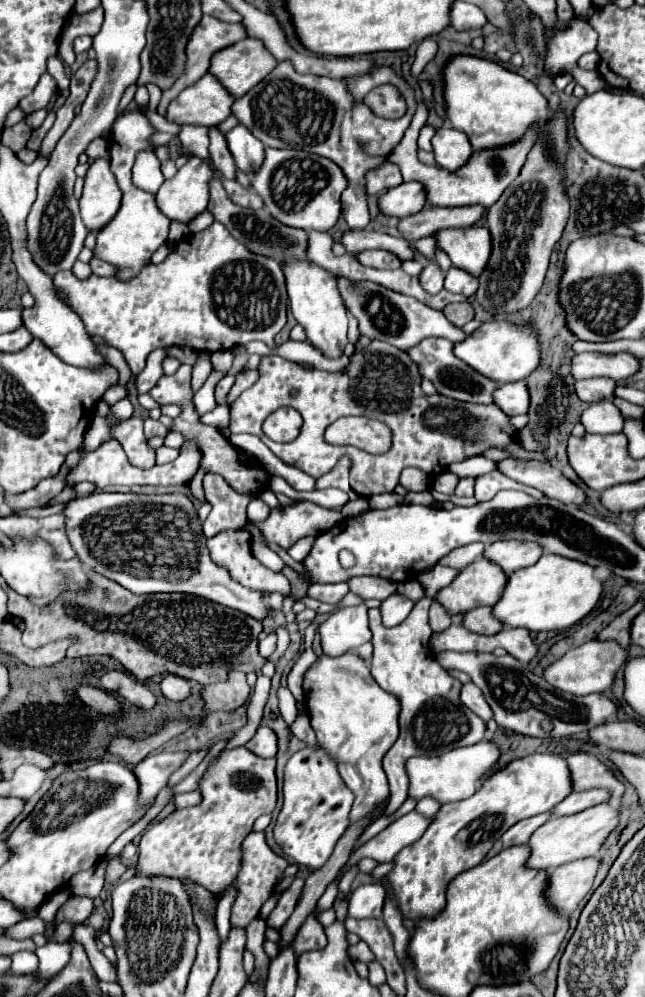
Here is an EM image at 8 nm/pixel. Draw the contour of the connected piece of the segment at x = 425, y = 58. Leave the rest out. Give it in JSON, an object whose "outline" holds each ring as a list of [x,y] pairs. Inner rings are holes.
{"outline":[[[426,38],[416,51],[415,60],[411,66],[411,75],[420,75],[426,64],[433,59],[438,50],[437,43],[431,38]]]}

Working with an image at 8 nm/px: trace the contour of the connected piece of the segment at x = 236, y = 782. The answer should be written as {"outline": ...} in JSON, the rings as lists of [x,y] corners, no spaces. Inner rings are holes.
{"outline":[[[246,747],[224,749],[218,759],[208,765],[204,777],[198,785],[202,793],[202,803],[190,809],[176,809],[164,819],[150,823],[138,843],[138,863],[136,875],[168,875],[168,877],[190,877],[194,883],[206,887],[214,895],[228,887],[240,869],[240,843],[250,833],[256,817],[272,813],[276,805],[276,759],[262,759],[250,753]]]}

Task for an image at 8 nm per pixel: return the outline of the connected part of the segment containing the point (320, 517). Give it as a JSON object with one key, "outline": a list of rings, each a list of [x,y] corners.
{"outline":[[[296,501],[290,507],[278,507],[270,511],[270,517],[256,527],[264,533],[266,541],[280,545],[288,551],[298,539],[308,535],[320,535],[342,519],[340,511],[324,509],[310,501]]]}

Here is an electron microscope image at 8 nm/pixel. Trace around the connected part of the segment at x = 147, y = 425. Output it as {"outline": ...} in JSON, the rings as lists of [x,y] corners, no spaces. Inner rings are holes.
{"outline":[[[146,419],[144,421],[144,433],[146,437],[164,437],[168,433],[168,429],[160,423],[160,421],[154,421],[154,419]]]}

